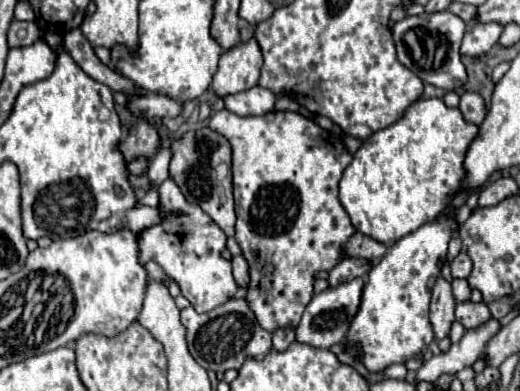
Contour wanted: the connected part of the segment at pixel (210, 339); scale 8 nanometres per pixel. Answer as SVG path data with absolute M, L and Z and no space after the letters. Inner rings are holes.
M243 298L229 300L227 304L221 304L217 310L205 314L195 312L193 306L189 306L181 310L181 322L187 328L187 344L195 362L205 370L239 370L247 356L263 356L263 352L271 350L271 332L261 328L253 310Z

